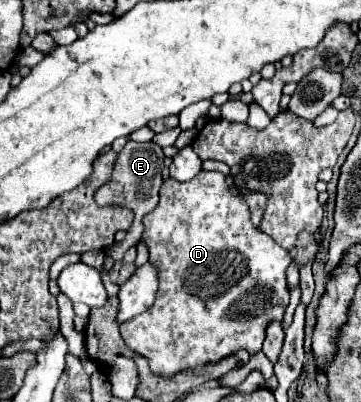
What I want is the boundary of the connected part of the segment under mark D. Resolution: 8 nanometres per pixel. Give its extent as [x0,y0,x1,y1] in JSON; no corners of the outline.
[120,171,292,377]

